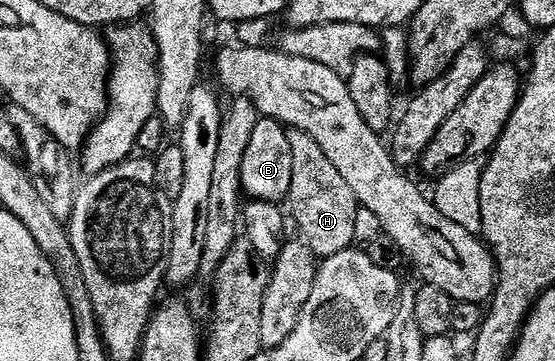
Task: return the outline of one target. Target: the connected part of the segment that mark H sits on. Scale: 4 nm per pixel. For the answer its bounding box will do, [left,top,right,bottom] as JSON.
[287,129,359,259]

